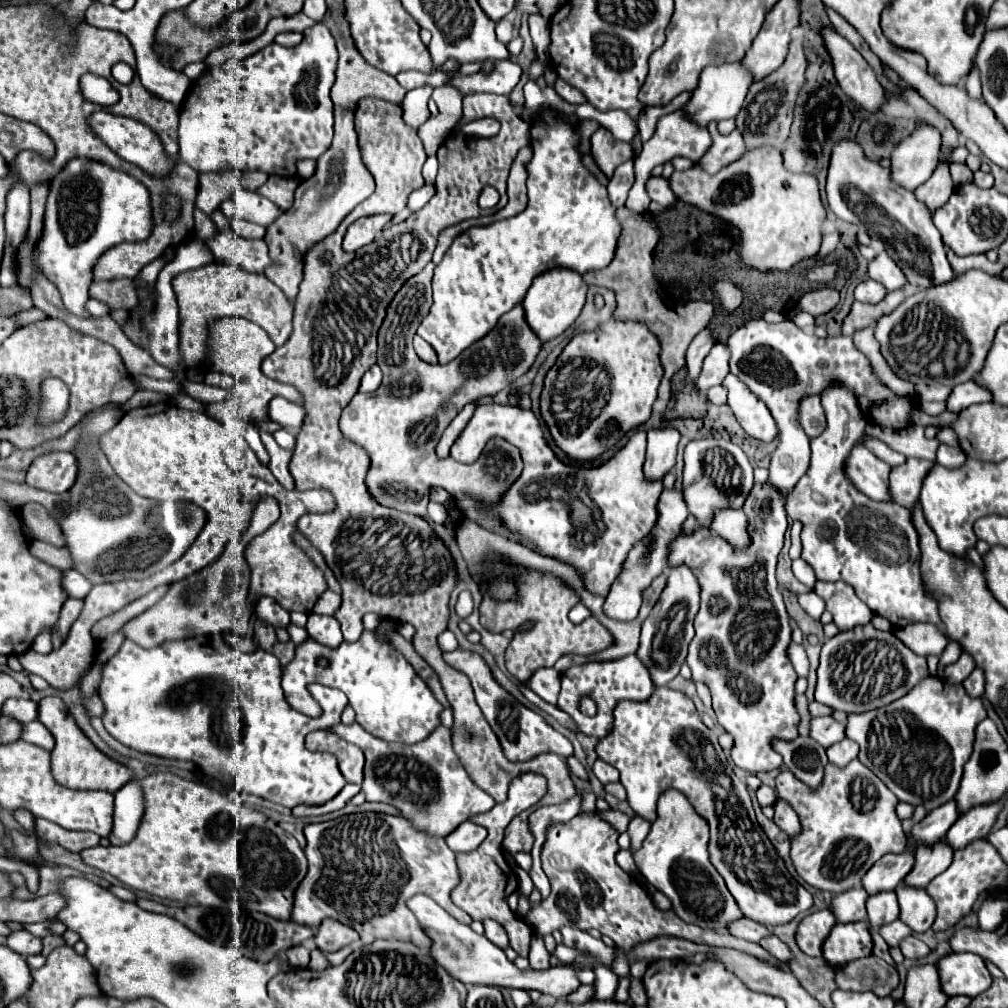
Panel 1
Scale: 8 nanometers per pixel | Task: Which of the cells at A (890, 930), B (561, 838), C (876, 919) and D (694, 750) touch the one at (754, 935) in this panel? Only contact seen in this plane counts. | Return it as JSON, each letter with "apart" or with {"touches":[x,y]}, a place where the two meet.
{"A":"apart","B":{"touches":[743,938]},"C":"apart","D":{"touches":[758,922]}}

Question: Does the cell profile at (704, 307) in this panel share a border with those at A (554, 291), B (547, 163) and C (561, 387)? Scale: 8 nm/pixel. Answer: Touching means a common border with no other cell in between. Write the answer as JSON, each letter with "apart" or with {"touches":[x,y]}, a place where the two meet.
{"A":{"touches":[584,280]},"B":{"touches":[616,248]},"C":{"touches":[660,351]}}

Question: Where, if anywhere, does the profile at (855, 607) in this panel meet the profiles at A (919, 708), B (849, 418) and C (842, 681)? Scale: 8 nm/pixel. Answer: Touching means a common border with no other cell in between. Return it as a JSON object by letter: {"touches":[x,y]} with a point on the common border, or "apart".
{"A":"apart","B":{"touches":[853,590]},"C":{"touches":[854,628]}}

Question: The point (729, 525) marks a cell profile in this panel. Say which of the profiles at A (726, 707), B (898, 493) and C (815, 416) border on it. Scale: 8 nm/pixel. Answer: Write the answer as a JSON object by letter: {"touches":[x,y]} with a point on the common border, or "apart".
{"A":{"touches":[728,540]},"B":"apart","C":"apart"}

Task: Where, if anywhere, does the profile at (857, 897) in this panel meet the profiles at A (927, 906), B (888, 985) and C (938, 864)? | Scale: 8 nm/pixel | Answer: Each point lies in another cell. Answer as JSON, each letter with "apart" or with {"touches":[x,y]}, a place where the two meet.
{"A":"apart","B":"apart","C":"apart"}

